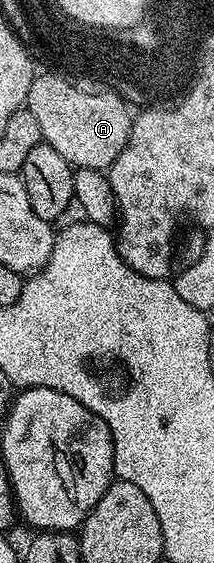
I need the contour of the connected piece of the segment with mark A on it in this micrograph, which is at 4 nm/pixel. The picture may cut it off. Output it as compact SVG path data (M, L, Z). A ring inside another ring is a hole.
M54 69L47 71L46 75L34 74L27 100L43 142L51 145L74 168L108 172L115 157L123 153L123 145L127 145L131 133L134 116L129 115L130 104L109 89L81 85L77 76L61 75Z

